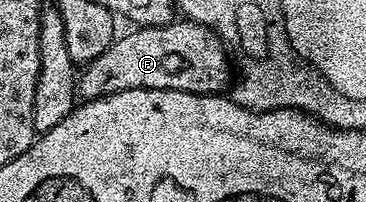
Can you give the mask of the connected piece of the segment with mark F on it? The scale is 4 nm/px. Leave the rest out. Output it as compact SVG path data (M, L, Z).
M176 19L170 25L145 25L130 31L132 32L126 35L121 34L98 59L83 68L77 78L77 92L83 100L96 100L102 96L116 94L118 91L138 89L220 95L229 88L234 77L230 68L229 50L205 25L187 19Z

